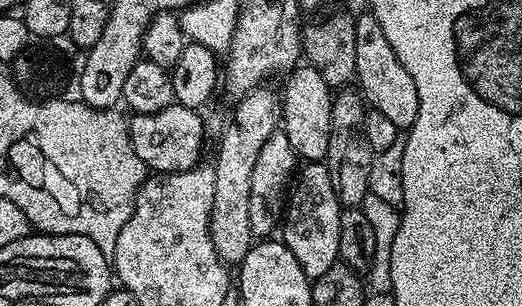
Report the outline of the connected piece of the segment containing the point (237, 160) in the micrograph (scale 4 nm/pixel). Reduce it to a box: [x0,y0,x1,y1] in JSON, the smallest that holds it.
[210,85,282,265]

